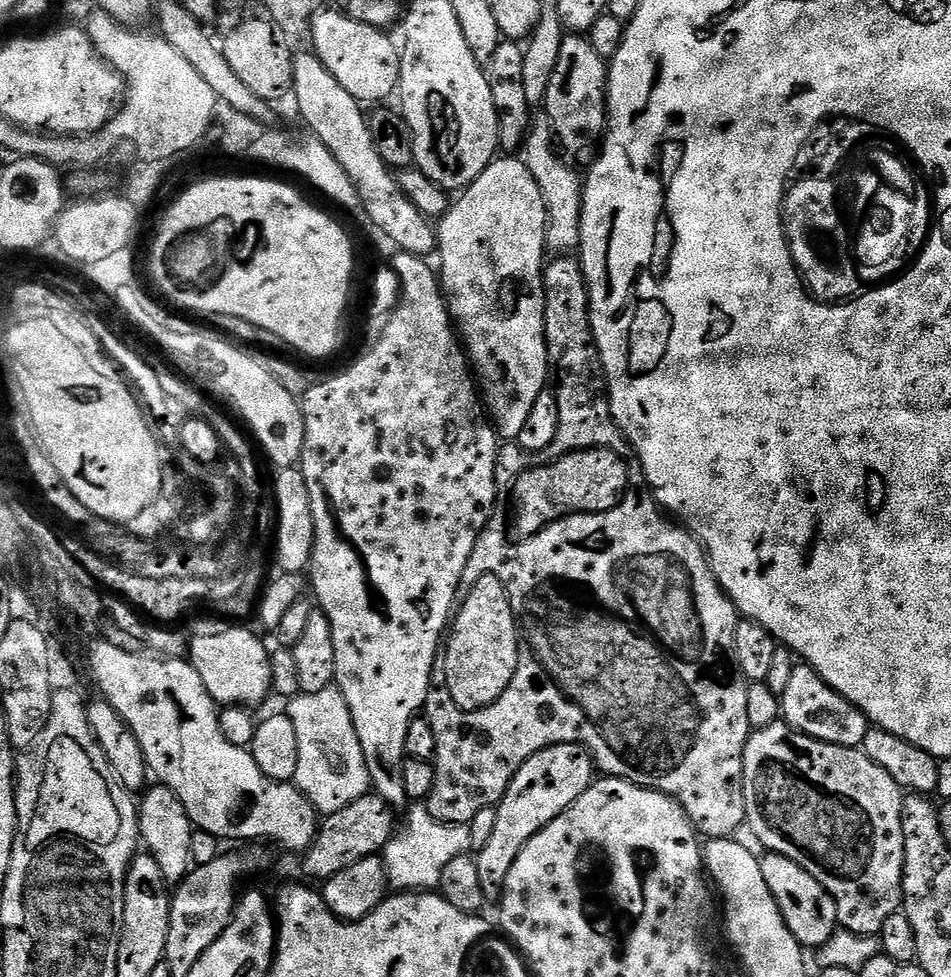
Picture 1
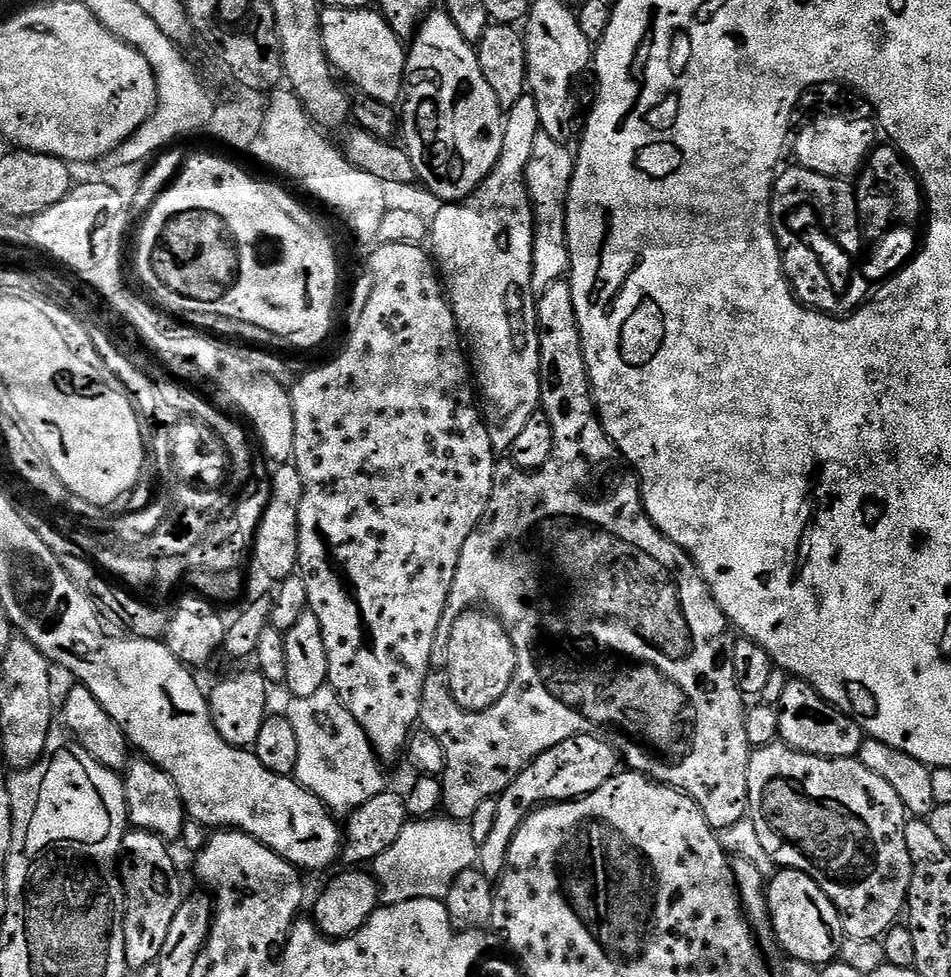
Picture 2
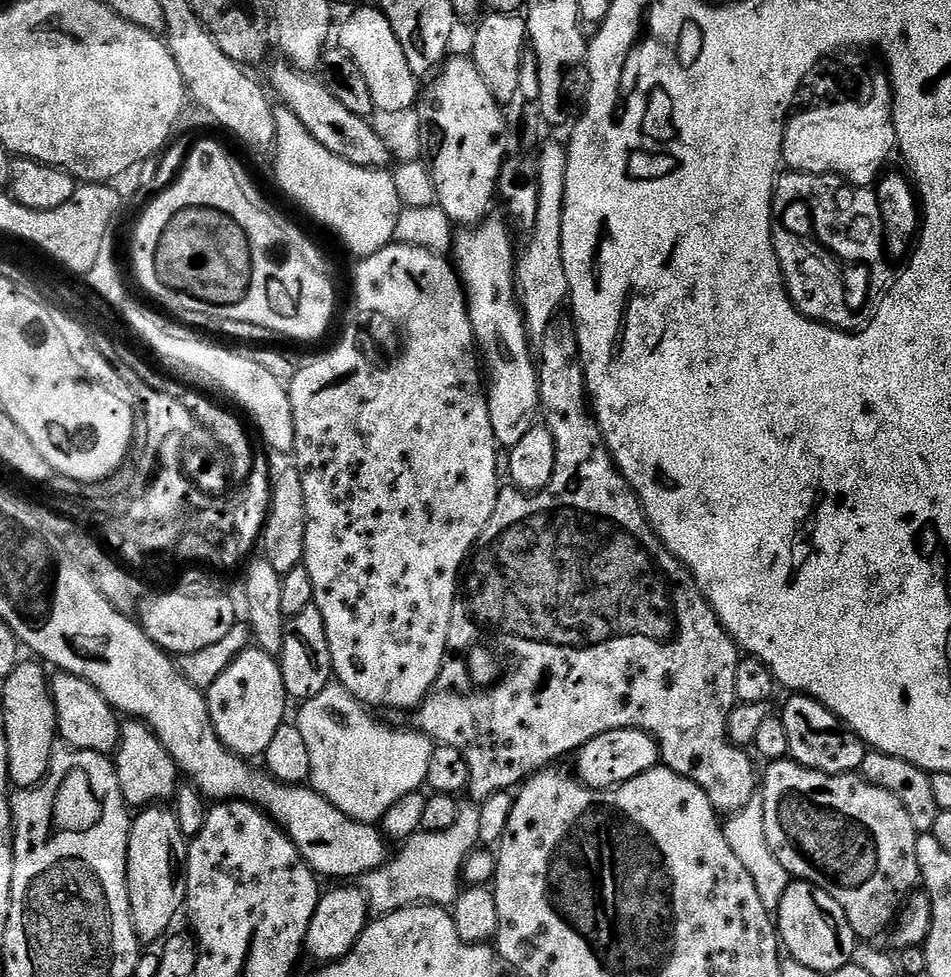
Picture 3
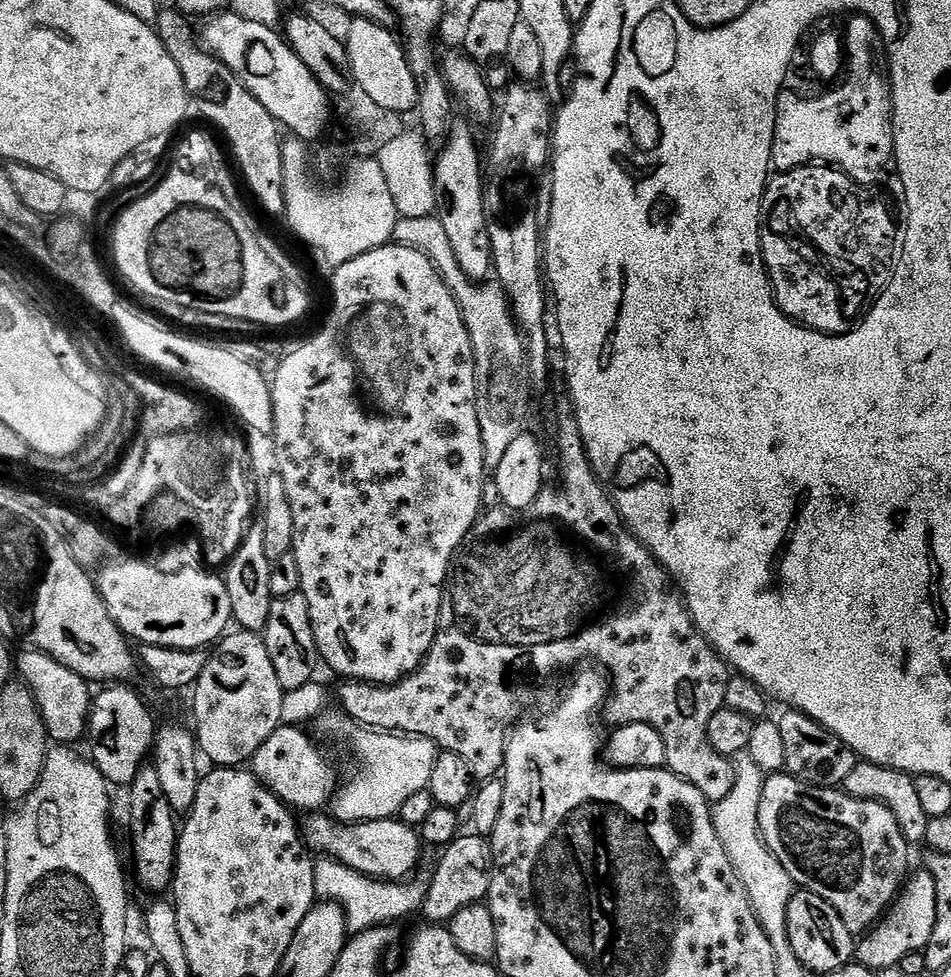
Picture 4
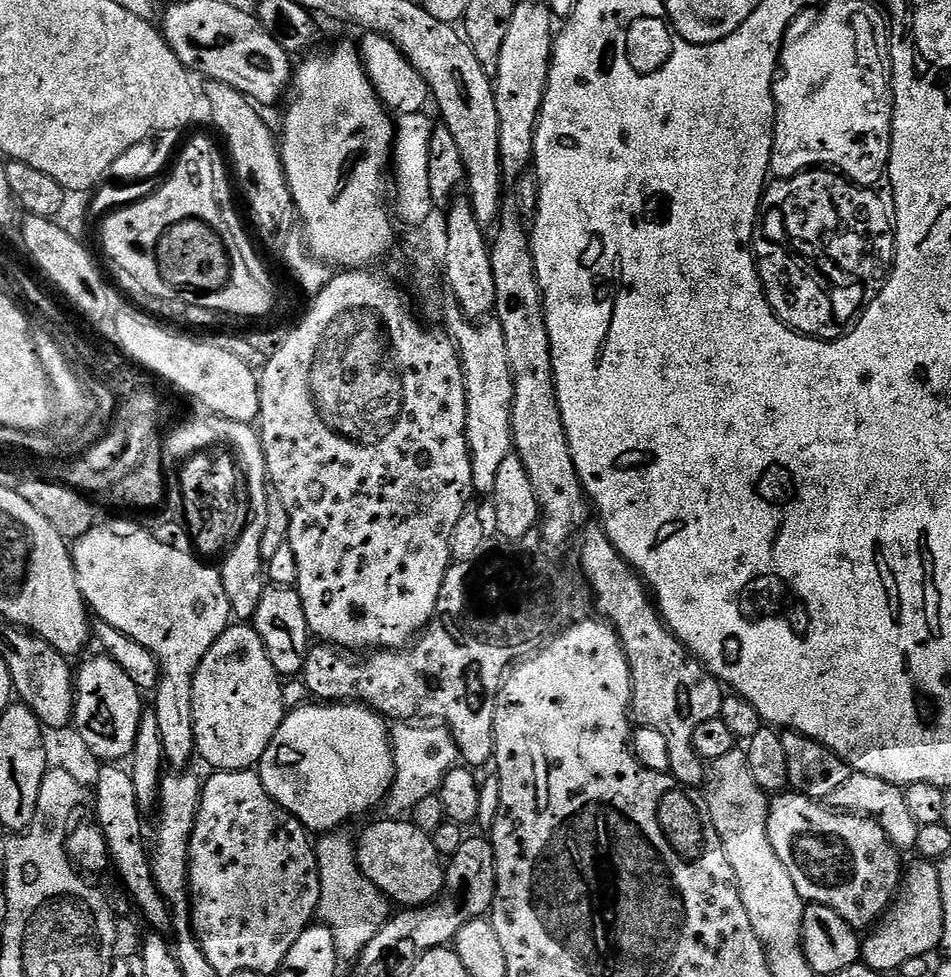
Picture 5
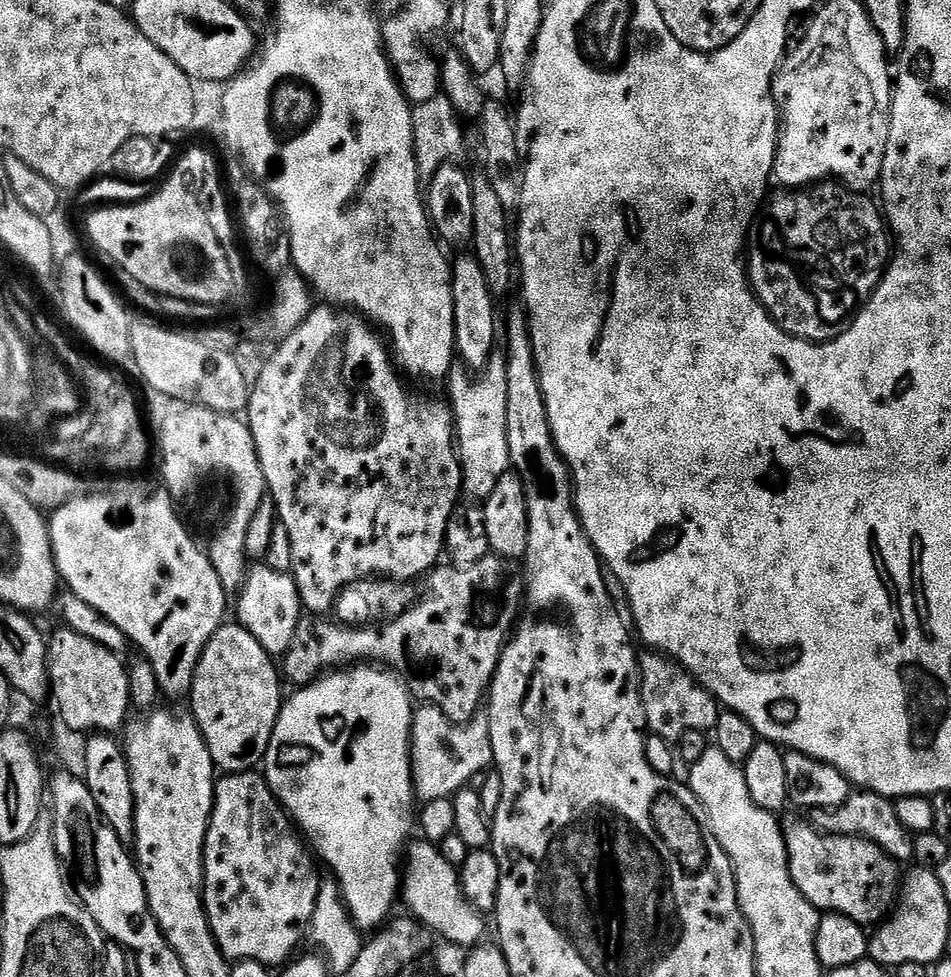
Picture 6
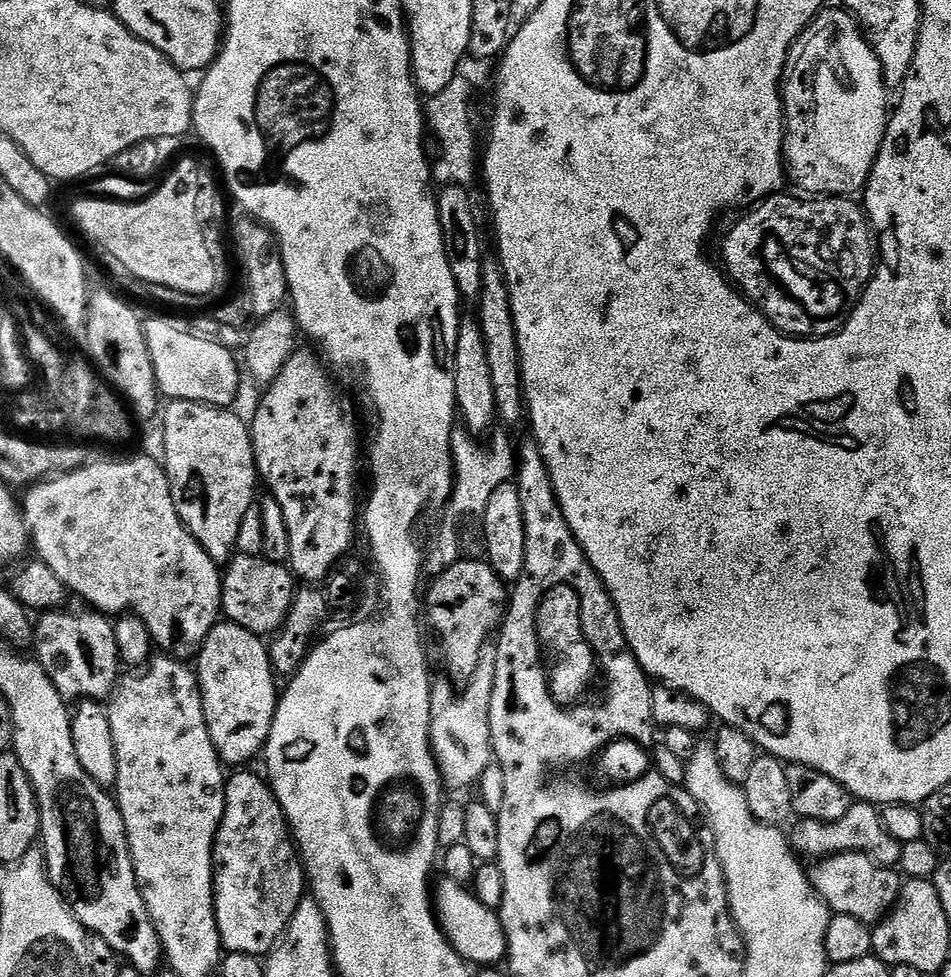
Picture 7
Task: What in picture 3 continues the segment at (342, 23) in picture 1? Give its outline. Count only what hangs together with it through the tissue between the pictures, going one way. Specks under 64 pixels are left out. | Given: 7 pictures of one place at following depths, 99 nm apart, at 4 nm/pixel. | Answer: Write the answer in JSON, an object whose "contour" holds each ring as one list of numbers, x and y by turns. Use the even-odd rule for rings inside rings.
{"contour":[[379,7,358,9,345,22,338,44,350,58,354,58,358,70,362,70,366,86,370,86,372,103,377,109,402,111,411,109,417,103,418,77,410,70,410,66,406,66,406,54,402,54,402,46,398,46,398,38,394,38,394,30]]}

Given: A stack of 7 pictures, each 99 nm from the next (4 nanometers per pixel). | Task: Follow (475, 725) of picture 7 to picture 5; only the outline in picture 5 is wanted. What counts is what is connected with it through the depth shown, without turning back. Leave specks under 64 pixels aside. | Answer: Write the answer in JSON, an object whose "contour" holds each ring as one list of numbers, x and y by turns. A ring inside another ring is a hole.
{"contour":[[400,722,391,729,390,735,392,757,396,763,390,800,396,804,413,805,422,798,437,795,445,774,458,764,456,739,451,732,436,722]]}

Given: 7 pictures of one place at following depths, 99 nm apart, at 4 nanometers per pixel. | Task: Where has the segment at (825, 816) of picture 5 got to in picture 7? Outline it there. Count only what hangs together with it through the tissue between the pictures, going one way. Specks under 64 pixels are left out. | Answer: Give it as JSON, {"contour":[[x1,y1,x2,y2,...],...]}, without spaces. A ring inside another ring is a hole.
{"contour":[[843,852,815,861,810,868,810,879,817,896,837,916,858,918,864,924,875,926,887,917,900,899,902,876,896,868,883,868,867,852]]}

